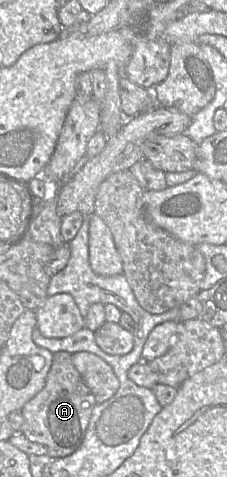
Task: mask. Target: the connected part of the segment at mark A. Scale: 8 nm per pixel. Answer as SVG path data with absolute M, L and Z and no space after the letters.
M55 352L45 386L21 409L24 417L22 433L28 440L45 446L46 455L52 459L69 456L81 445L96 405L95 396L73 364L72 354Z

